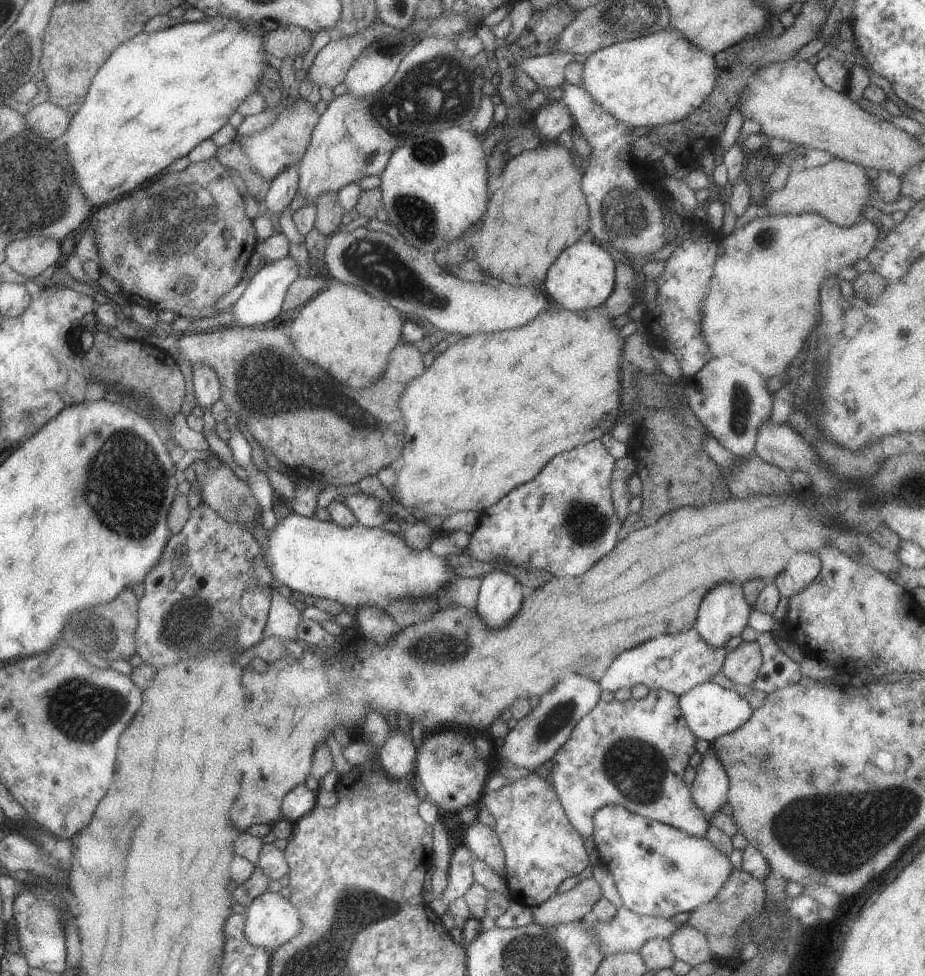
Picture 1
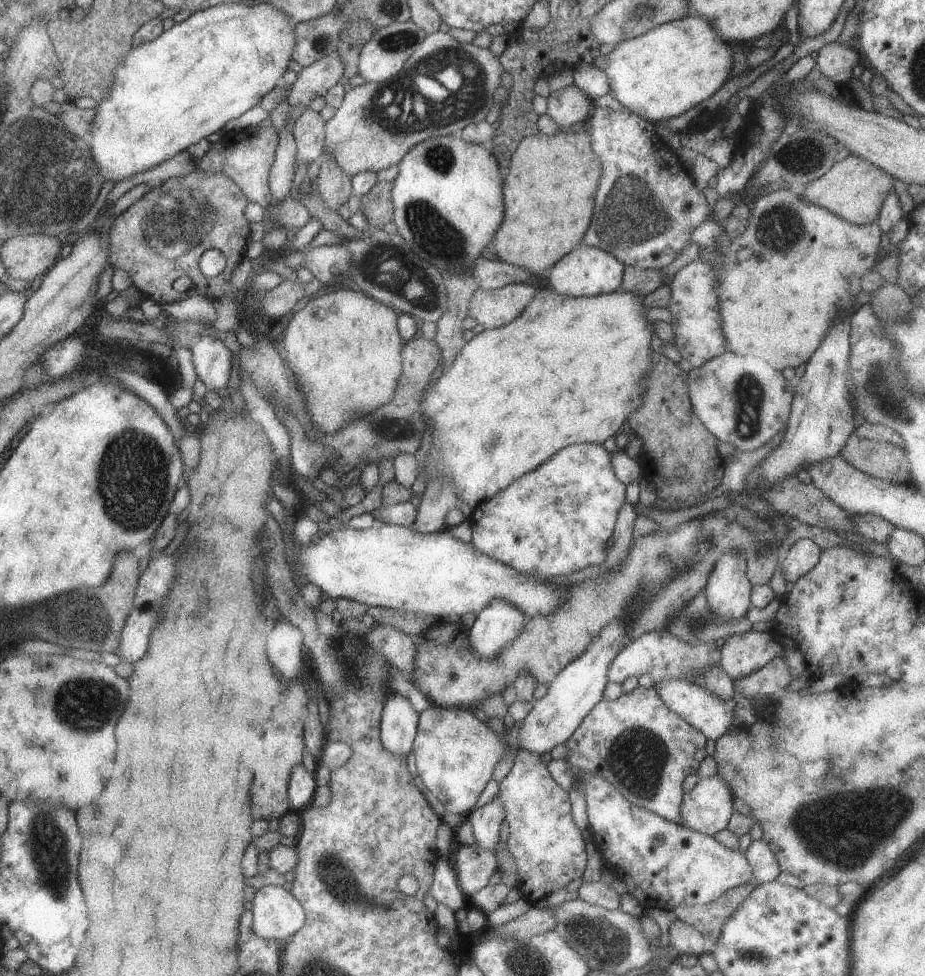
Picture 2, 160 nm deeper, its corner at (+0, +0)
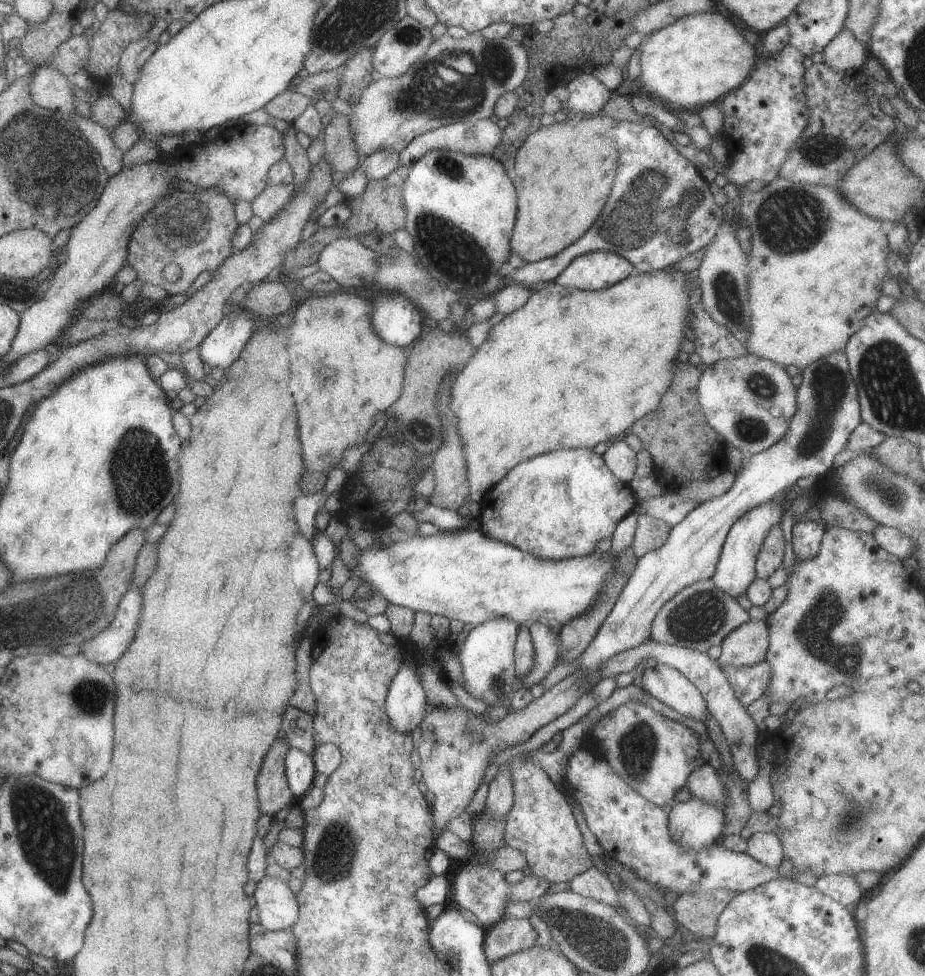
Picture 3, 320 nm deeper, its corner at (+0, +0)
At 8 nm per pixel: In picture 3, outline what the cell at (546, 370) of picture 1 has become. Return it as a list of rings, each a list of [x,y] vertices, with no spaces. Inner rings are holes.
[[[661,269],[652,273],[629,275],[623,280],[598,291],[584,291],[578,288],[559,286],[554,280],[545,288],[535,290],[527,302],[517,310],[505,315],[502,320],[491,326],[486,339],[476,348],[473,356],[464,367],[452,378],[449,408],[458,420],[458,433],[463,442],[463,454],[466,460],[466,477],[470,500],[479,503],[510,468],[522,460],[556,451],[557,449],[576,449],[583,447],[592,449],[599,442],[611,443],[617,436],[629,428],[635,420],[654,411],[660,403],[662,394],[672,381],[672,376],[679,362],[677,352],[681,348],[683,329],[689,327],[687,314],[690,312],[690,282],[688,278],[699,282],[698,271],[685,274],[677,269]]]

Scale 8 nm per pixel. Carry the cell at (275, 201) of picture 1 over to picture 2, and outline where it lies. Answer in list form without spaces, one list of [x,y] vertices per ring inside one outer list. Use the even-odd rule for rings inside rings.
[[[305,109],[292,124],[296,144],[296,167],[304,162],[318,162],[324,152],[324,121],[318,112]]]

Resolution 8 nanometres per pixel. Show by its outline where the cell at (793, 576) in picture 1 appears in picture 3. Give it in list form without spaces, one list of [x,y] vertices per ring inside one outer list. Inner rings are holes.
[[[821,520],[798,521],[791,529],[792,551],[797,561],[812,559],[817,554],[826,526]]]

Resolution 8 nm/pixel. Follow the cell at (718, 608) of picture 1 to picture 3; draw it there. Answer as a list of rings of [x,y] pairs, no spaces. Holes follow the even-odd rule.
[[[773,499],[762,502],[740,516],[728,530],[711,580],[716,584],[716,587],[719,587],[735,600],[736,596],[745,592],[749,583],[756,577],[754,564],[757,553],[771,528],[780,523],[784,511],[782,503],[781,500],[776,502]]]

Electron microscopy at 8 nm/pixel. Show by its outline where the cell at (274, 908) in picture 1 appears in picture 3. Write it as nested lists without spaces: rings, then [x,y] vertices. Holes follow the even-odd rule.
[[[264,876],[255,888],[259,922],[268,931],[289,928],[297,918],[298,902],[287,883],[277,877]]]

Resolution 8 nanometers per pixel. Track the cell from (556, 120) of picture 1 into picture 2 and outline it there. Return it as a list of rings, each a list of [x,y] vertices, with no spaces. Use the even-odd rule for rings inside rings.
[[[574,84],[551,91],[546,99],[546,114],[557,126],[567,128],[575,122],[586,124],[590,117],[593,103],[589,100],[588,94]]]

